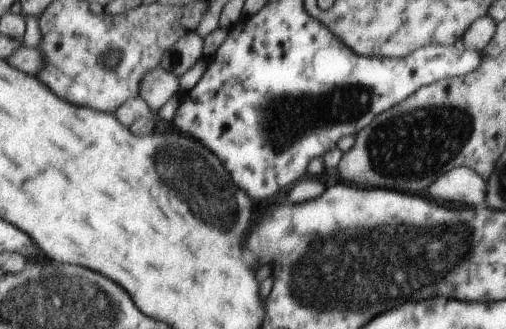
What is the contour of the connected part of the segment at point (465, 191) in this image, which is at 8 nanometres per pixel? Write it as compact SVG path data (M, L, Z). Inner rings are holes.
M460 167L448 171L428 189L428 195L438 203L462 203L462 205L484 205L489 198L489 183L474 169Z

